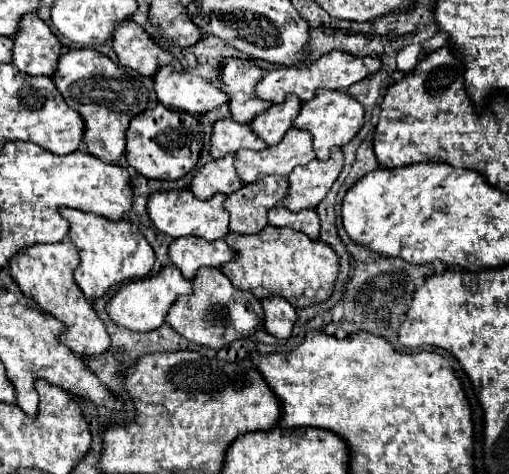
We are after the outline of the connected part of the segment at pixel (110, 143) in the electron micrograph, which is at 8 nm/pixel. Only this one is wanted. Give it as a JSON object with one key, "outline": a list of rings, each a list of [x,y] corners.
{"outline":[[[78,48],[66,50],[58,58],[58,68],[52,80],[64,100],[70,104],[70,108],[82,114],[82,120],[86,124],[86,150],[104,162],[116,162],[124,154],[126,130],[130,120],[148,108],[148,90],[142,84],[142,76],[134,70],[116,66],[108,56],[98,50]]]}

